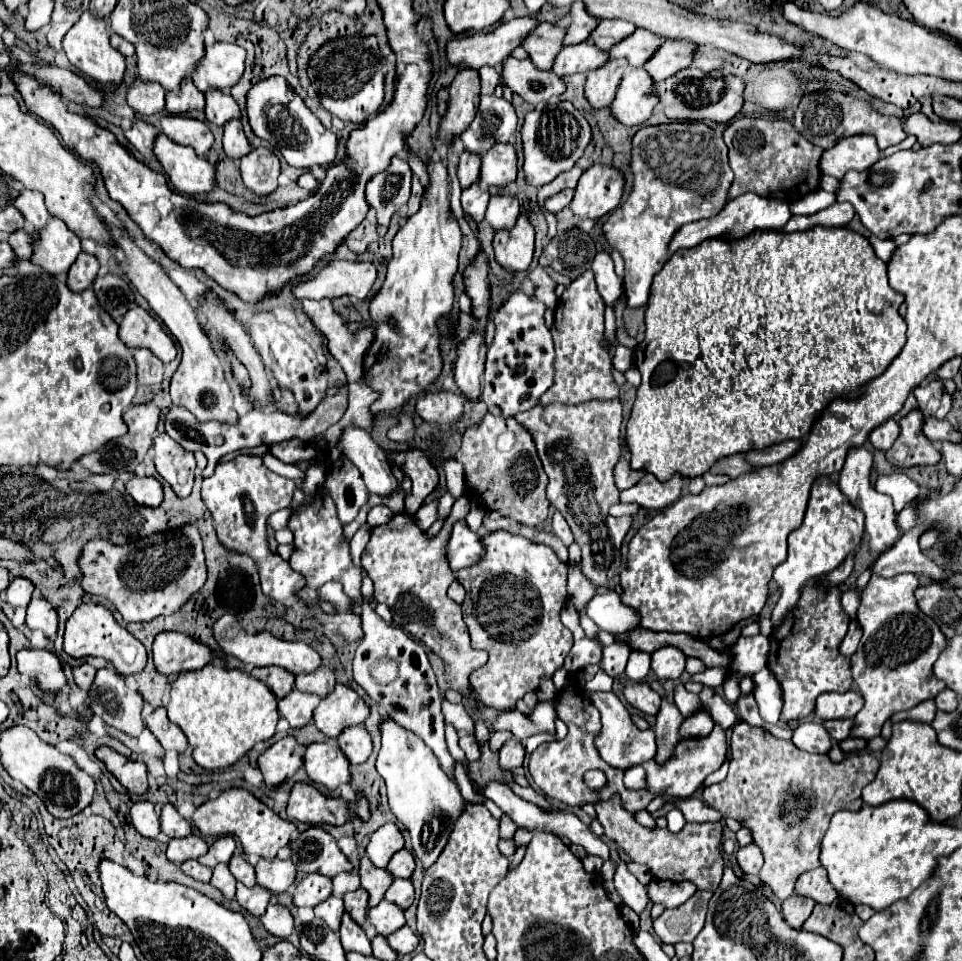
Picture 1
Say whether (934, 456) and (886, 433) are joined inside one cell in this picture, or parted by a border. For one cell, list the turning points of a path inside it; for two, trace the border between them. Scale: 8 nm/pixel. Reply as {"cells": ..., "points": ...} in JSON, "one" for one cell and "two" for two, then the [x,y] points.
{"cells":"two","points":[[885,451],[890,450],[893,447],[895,440],[897,440],[897,438],[899,437],[899,423]]}

